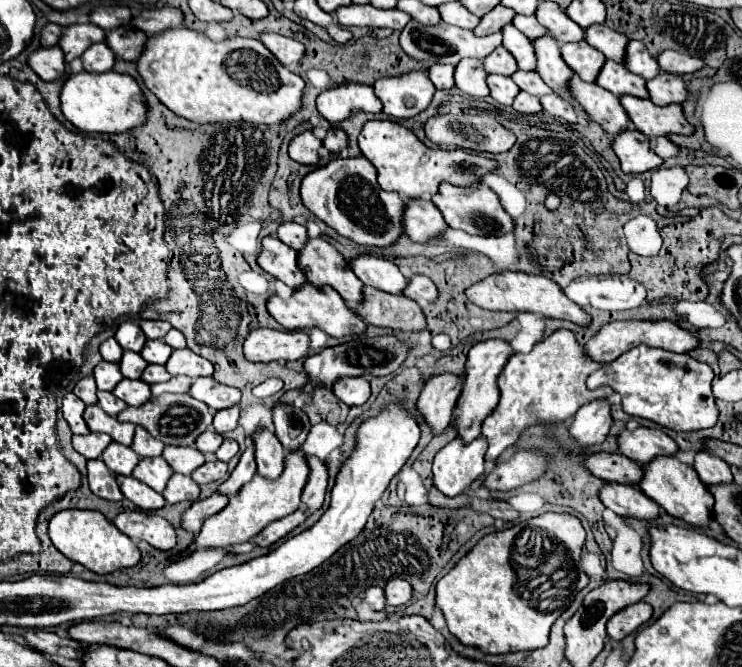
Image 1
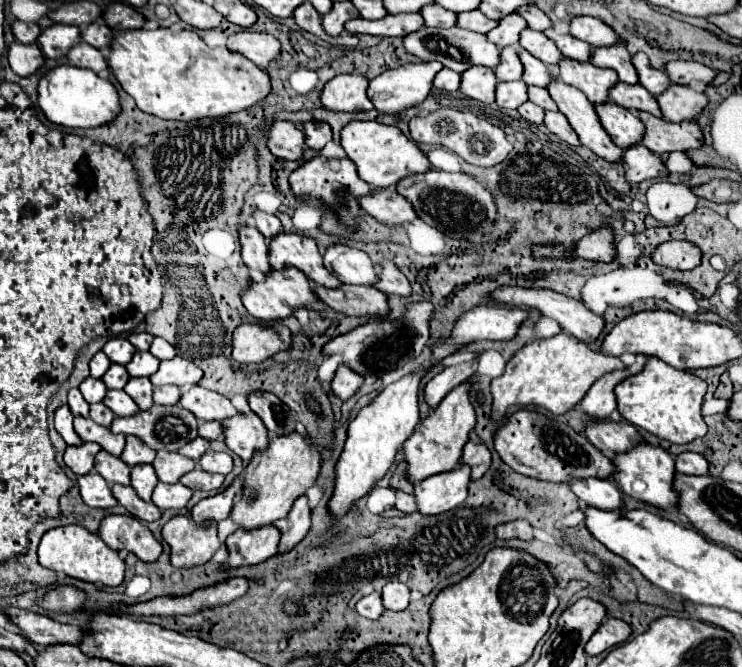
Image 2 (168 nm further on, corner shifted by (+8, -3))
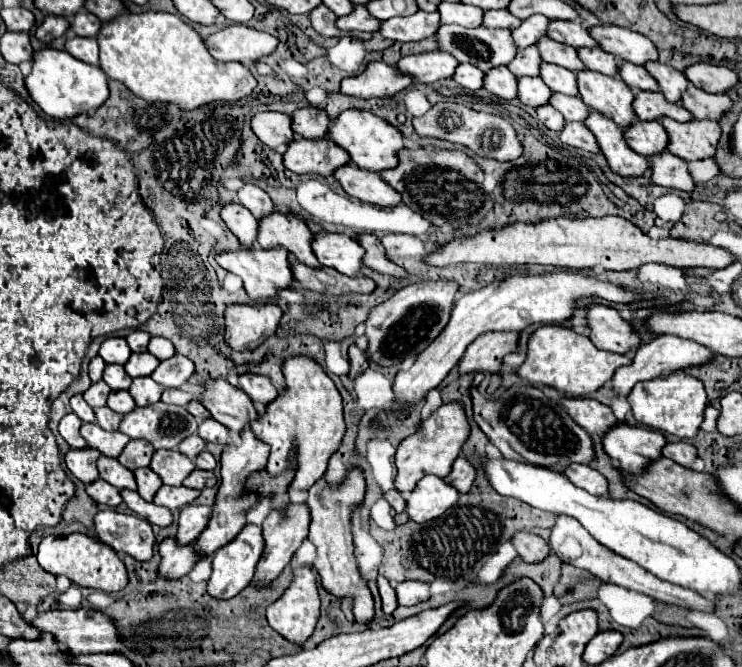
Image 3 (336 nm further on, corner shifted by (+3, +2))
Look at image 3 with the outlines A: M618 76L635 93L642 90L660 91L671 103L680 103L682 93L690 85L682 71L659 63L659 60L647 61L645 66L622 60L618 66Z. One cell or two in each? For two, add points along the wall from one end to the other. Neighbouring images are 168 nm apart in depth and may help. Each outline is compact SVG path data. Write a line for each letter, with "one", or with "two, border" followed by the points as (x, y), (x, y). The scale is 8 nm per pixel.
A: two, border (645, 66), (644, 68), (656, 81), (657, 87), (660, 90)

